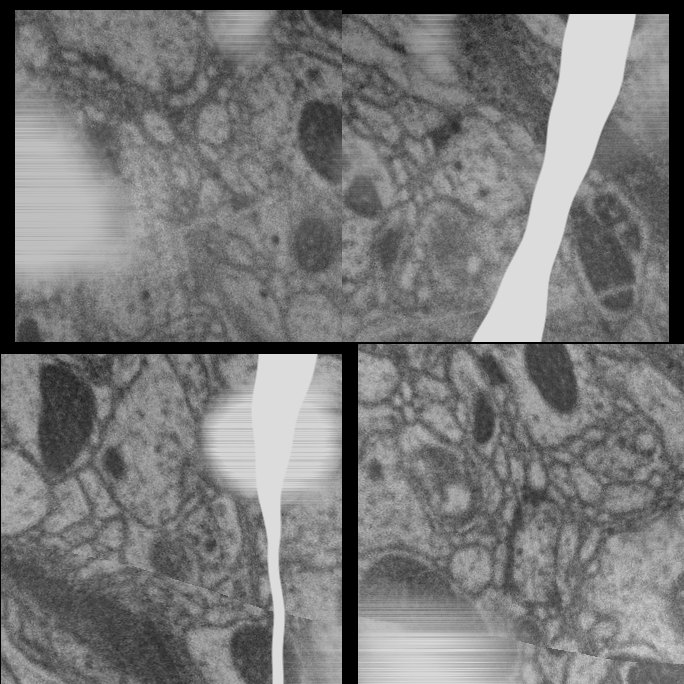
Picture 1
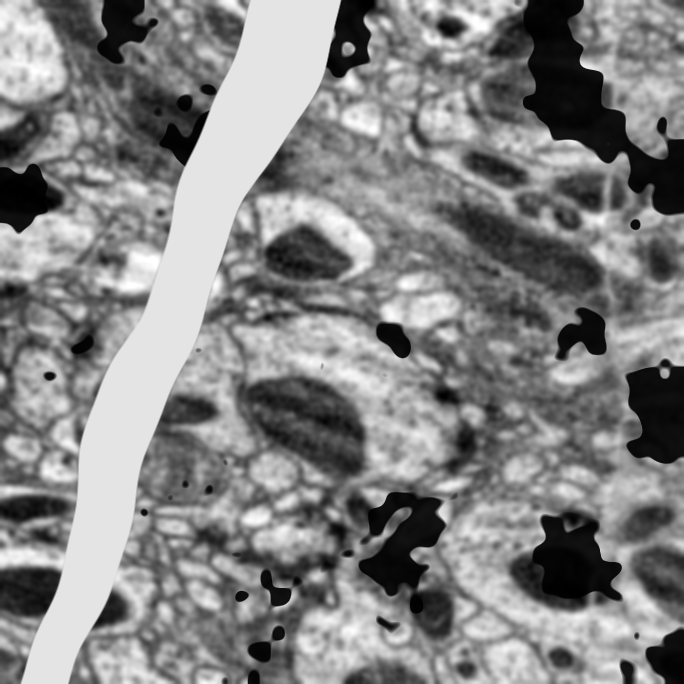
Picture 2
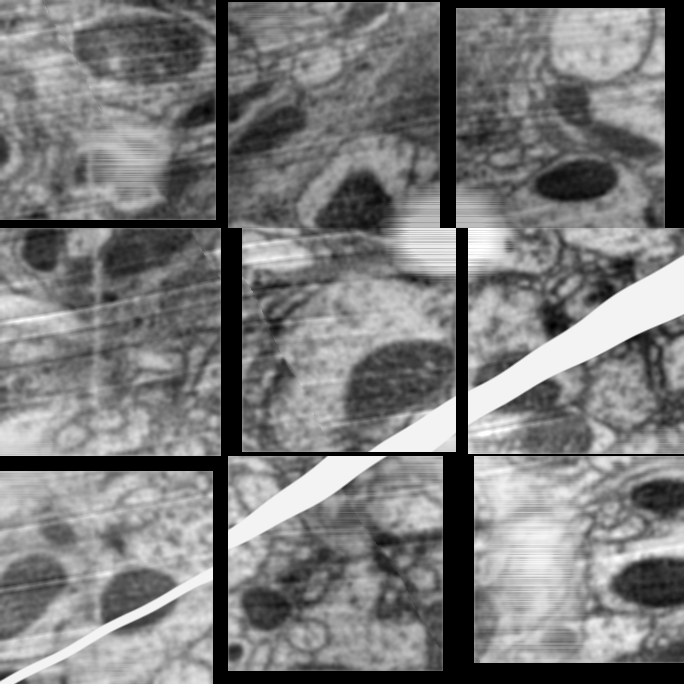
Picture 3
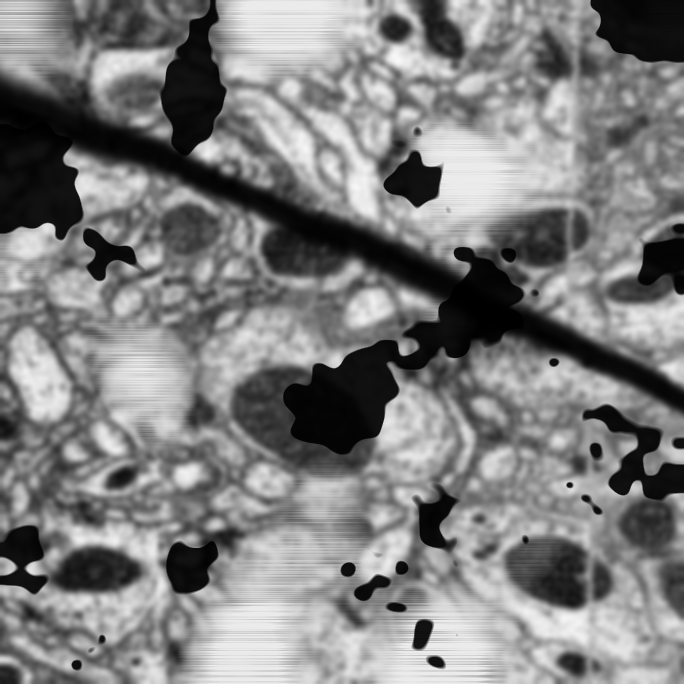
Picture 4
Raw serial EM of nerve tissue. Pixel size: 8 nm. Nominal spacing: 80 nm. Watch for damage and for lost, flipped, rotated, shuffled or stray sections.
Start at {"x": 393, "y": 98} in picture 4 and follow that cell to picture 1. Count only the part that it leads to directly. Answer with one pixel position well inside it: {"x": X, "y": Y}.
{"x": 381, "y": 120}

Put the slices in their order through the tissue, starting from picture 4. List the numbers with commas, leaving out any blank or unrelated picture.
4, 1, 2, 3

